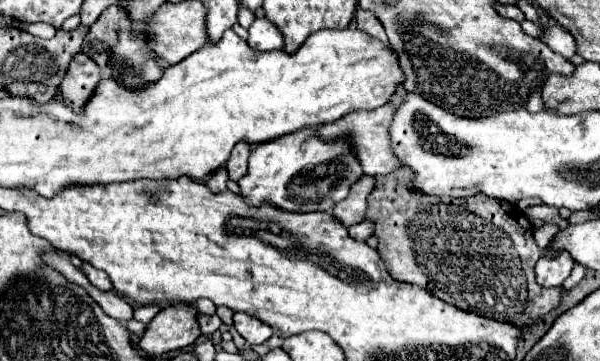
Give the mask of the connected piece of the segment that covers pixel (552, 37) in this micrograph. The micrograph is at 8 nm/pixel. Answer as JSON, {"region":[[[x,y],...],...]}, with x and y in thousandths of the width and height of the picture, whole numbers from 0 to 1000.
{"region":[[[935,72],[908,78],[905,116],[912,116],[928,150],[935,150],[945,166],[962,150],[962,116],[958,116],[958,105],[942,78],[935,78]]]}

